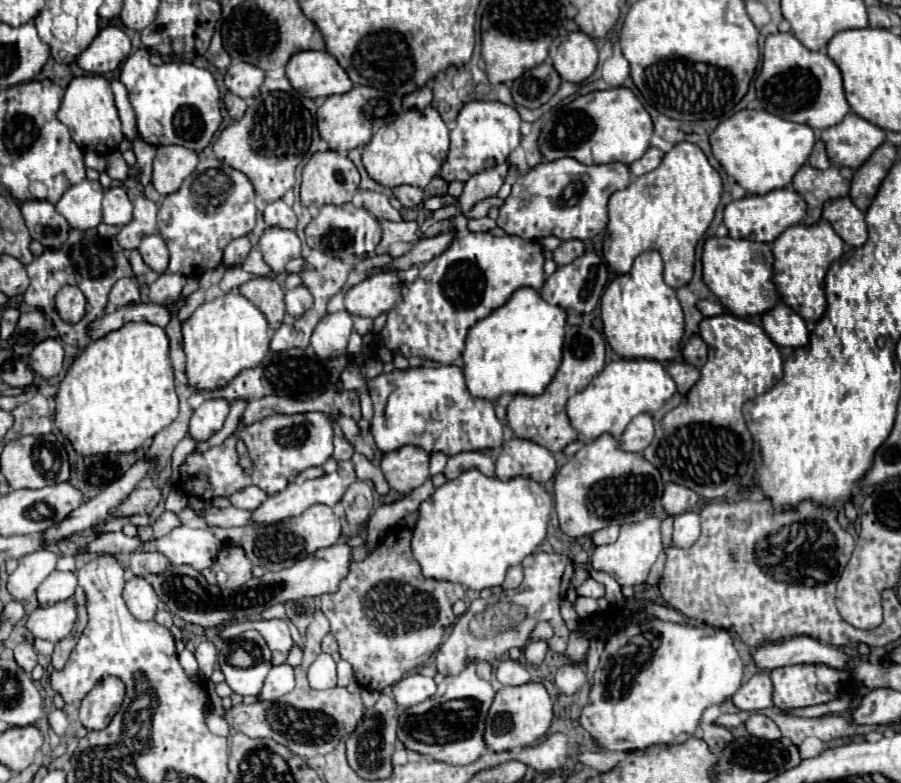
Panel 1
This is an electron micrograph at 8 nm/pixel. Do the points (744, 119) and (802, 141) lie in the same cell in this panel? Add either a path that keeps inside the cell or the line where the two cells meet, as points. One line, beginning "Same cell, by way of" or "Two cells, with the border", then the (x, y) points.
Same cell, by way of (780, 153), (805, 144)

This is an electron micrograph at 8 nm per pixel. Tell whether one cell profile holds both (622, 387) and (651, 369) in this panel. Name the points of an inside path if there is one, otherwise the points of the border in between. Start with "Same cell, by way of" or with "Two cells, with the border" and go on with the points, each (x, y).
Same cell, by way of (627, 380), (643, 371)

